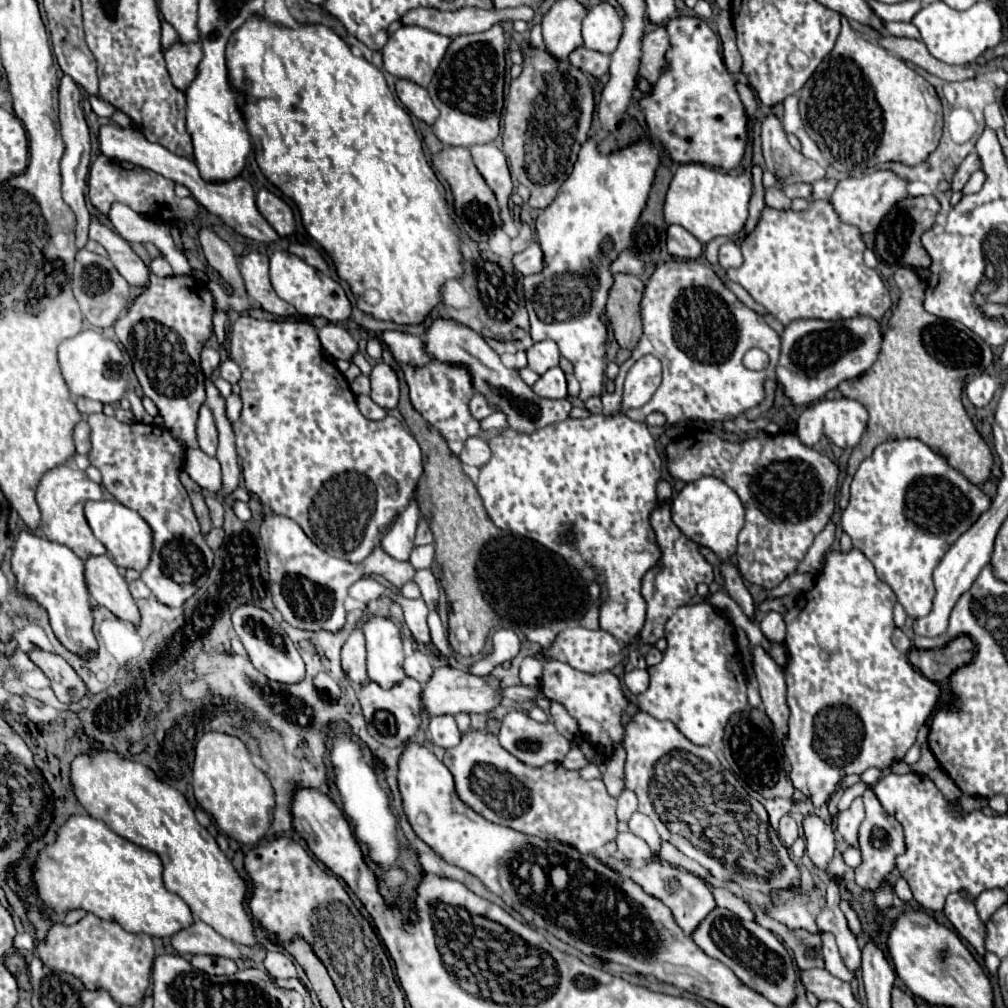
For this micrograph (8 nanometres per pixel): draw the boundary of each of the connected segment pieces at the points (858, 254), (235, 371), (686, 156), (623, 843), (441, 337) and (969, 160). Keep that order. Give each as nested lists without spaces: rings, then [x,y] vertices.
[[[814,199],[804,211],[764,207],[756,229],[740,247],[744,265],[728,269],[728,279],[742,285],[784,325],[796,319],[838,321],[854,315],[872,315],[880,321],[892,305],[880,275],[864,263],[866,245],[860,229],[842,223],[830,201]]]
[[[226,359],[226,361],[222,361],[222,365],[220,365],[220,375],[228,381],[228,383],[238,383],[238,379],[240,379],[240,367],[232,361],[232,359]]]
[[[674,17],[666,25],[670,35],[670,51],[666,55],[670,69],[660,75],[654,89],[640,101],[640,107],[646,115],[646,121],[650,125],[650,131],[658,141],[668,147],[668,153],[678,163],[702,163],[710,167],[722,167],[724,171],[730,171],[738,167],[742,161],[744,149],[746,149],[746,111],[742,107],[742,101],[734,89],[734,79],[728,73],[722,53],[718,35],[708,27],[708,23],[700,17]]]
[[[618,833],[616,837],[618,843],[618,851],[628,859],[628,861],[650,861],[654,857],[654,853],[650,851],[650,847],[646,845],[646,841],[638,839],[632,833]]]
[[[436,317],[426,329],[424,347],[438,361],[468,367],[476,391],[482,393],[498,411],[504,411],[508,415],[508,429],[518,433],[532,433],[540,427],[550,425],[552,421],[568,419],[568,413],[572,409],[568,399],[542,399],[536,393],[532,393],[532,389],[520,379],[520,375],[514,369],[504,367],[498,353],[494,353],[490,345],[484,341],[484,337],[472,331],[468,325],[462,325],[454,319]]]
[[[970,153],[970,155],[962,161],[962,165],[958,167],[958,171],[956,171],[956,175],[954,175],[954,181],[952,181],[952,189],[954,189],[954,191],[962,191],[962,187],[964,187],[966,181],[970,179],[970,175],[976,173],[976,171],[980,171],[980,169],[982,169],[980,157],[978,157],[976,153]]]

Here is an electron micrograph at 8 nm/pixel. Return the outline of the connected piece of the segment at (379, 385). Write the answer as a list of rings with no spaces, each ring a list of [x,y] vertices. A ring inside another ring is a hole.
[[[378,363],[372,373],[370,373],[370,383],[372,383],[372,401],[384,409],[394,409],[398,405],[400,397],[400,383],[396,371],[386,365]]]

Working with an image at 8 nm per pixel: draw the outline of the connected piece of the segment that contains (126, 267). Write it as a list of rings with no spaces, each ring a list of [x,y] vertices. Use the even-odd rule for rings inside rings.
[[[94,219],[90,223],[90,239],[104,245],[110,261],[130,285],[140,287],[140,289],[148,285],[148,275],[150,275],[148,267],[142,263],[142,259],[130,249],[130,245],[118,233],[114,233],[110,227]]]

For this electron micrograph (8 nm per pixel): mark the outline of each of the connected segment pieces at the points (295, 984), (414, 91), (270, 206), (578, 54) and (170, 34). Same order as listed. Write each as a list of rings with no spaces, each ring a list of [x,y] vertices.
[[[290,978],[290,979],[278,979],[276,981],[277,985],[284,988],[284,989],[292,989],[300,994],[308,995],[308,991],[306,987],[301,983],[301,981],[297,978]]]
[[[398,79],[396,81],[396,95],[402,101],[402,105],[420,121],[432,125],[438,119],[438,109],[434,107],[428,91],[412,81]]]
[[[260,189],[260,193],[256,195],[256,205],[264,215],[264,219],[278,231],[280,237],[288,237],[294,231],[296,221],[292,207],[280,195],[268,189]]]
[[[578,47],[572,55],[570,55],[572,65],[582,67],[584,73],[592,75],[592,77],[604,77],[608,73],[608,65],[610,65],[610,57],[586,47]]]
[[[162,21],[162,51],[168,51],[168,47],[172,47],[172,43],[176,43],[178,35],[174,31],[174,27],[166,21]]]

